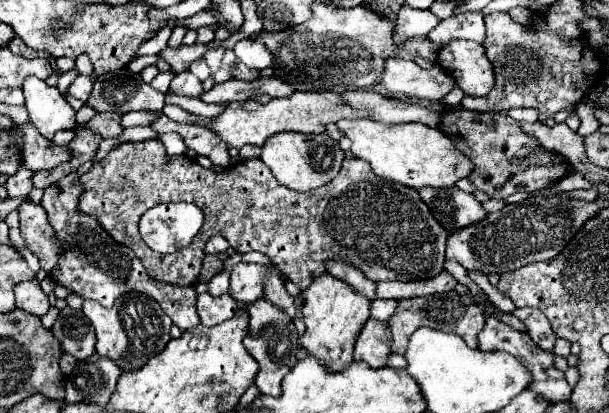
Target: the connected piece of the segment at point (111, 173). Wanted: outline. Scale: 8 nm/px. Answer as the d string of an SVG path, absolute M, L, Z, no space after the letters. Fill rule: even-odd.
M147 139L147 141L117 145L103 161L95 163L89 173L81 175L79 181L83 185L83 193L79 197L79 211L93 217L117 243L133 249L135 255L141 259L143 267L147 269L149 277L163 283L191 285L201 273L201 261L205 257L203 249L207 239L211 239L213 235L225 237L235 251L241 249L241 253L247 251L265 253L271 259L271 263L281 271L281 275L287 281L293 281L301 291L307 289L313 283L313 279L327 273L325 267L327 261L345 261L375 283L393 281L393 279L395 281L429 279L435 277L439 271L443 271L443 263L445 263L447 231L431 217L431 211L421 201L417 189L377 177L371 171L369 163L365 163L363 159L347 159L339 175L329 185L319 187L315 191L297 193L293 189L279 185L261 159L243 159L237 165L217 173L213 169L203 169L197 161L191 161L185 155L167 157L165 147L159 139ZM177 201L195 203L203 211L205 223L189 247L171 255L155 253L141 241L137 231L137 221L147 209L159 203L177 203Z

